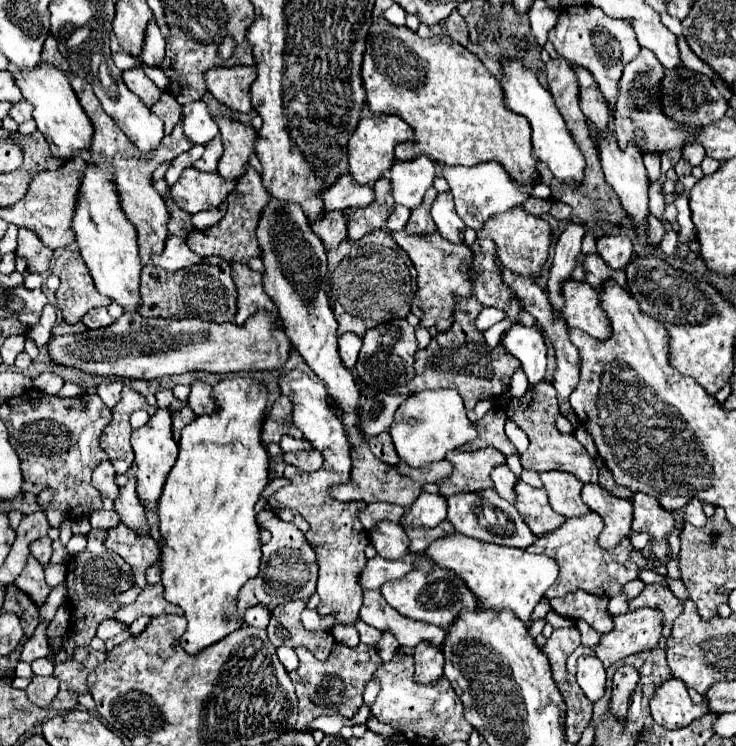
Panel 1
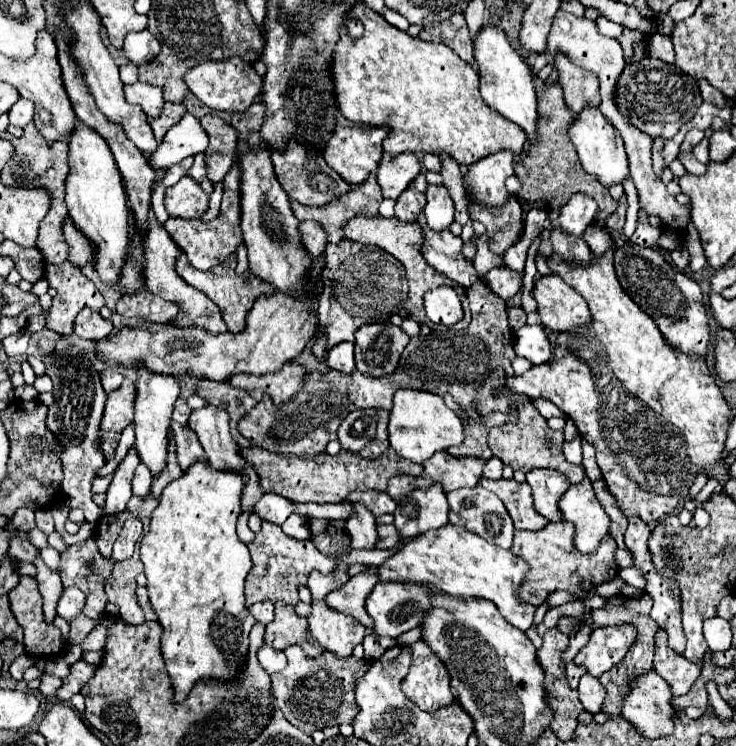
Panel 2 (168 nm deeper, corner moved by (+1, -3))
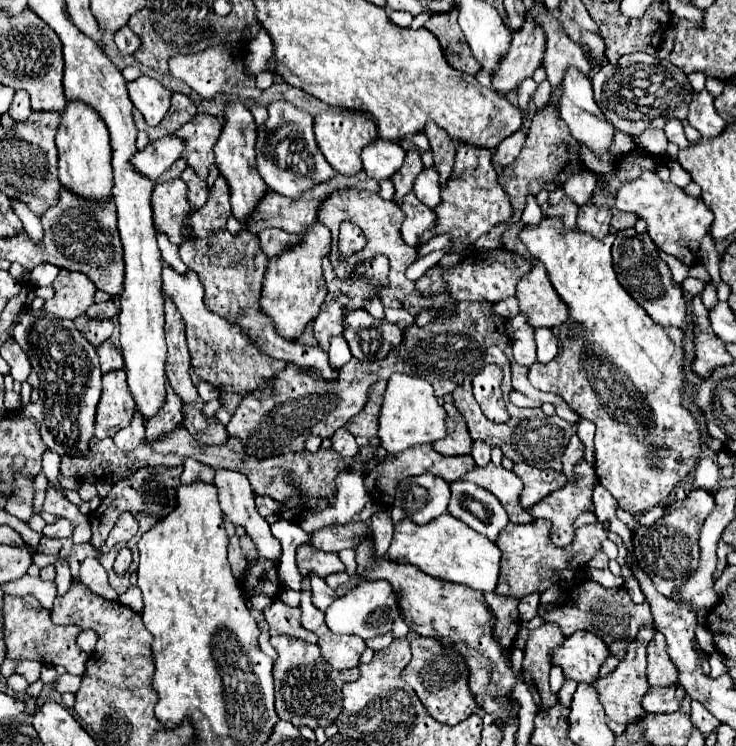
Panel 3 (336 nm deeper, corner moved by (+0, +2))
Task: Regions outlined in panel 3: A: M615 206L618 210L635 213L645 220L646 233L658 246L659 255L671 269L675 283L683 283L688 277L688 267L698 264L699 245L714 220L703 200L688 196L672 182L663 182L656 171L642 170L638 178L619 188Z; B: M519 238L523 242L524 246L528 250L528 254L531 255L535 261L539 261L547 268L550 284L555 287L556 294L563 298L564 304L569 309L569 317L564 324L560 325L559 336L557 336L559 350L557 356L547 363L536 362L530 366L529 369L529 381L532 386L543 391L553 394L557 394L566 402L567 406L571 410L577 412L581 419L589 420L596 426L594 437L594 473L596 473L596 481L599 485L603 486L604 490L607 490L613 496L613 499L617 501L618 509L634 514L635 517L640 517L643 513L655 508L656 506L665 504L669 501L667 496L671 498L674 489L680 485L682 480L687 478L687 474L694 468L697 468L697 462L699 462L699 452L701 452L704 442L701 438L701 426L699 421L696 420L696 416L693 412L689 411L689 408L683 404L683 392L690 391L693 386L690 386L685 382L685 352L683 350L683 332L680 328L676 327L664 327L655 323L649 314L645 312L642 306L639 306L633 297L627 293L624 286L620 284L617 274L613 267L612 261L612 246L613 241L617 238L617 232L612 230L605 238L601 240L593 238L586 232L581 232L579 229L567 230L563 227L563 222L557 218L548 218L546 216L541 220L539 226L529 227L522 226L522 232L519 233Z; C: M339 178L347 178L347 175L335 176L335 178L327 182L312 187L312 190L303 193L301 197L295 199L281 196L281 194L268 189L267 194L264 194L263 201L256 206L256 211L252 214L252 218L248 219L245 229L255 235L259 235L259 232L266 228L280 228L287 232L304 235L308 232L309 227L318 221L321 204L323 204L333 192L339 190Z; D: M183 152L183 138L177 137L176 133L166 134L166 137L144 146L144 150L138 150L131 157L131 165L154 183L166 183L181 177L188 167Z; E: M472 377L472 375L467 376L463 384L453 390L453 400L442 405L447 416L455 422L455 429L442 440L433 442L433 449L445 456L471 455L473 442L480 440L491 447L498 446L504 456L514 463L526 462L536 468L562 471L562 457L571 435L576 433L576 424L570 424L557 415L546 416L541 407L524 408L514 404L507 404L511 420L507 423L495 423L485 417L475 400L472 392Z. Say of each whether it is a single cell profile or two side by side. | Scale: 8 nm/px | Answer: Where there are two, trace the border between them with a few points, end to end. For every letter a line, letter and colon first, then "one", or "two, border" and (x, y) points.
A: two, border (658, 249), (671, 253), (687, 267)
B: one
C: one
D: two, border (181, 157), (164, 171), (155, 180), (156, 182)
E: two, border (452, 400), (452, 404), (466, 422), (470, 438), (473, 441)

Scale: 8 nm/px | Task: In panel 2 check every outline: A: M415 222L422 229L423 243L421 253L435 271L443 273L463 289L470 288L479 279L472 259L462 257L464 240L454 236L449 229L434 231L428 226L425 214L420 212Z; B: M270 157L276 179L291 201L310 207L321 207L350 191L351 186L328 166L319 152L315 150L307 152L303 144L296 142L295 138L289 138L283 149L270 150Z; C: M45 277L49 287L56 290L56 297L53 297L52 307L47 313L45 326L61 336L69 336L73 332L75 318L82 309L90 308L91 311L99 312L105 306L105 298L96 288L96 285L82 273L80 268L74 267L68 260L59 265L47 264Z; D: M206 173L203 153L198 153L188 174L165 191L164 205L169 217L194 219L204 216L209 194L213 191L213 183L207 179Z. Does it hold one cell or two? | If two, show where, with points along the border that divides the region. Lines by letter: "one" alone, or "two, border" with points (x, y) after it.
A: one
B: one
C: one
D: two, border (187, 175), (198, 185), (208, 194)

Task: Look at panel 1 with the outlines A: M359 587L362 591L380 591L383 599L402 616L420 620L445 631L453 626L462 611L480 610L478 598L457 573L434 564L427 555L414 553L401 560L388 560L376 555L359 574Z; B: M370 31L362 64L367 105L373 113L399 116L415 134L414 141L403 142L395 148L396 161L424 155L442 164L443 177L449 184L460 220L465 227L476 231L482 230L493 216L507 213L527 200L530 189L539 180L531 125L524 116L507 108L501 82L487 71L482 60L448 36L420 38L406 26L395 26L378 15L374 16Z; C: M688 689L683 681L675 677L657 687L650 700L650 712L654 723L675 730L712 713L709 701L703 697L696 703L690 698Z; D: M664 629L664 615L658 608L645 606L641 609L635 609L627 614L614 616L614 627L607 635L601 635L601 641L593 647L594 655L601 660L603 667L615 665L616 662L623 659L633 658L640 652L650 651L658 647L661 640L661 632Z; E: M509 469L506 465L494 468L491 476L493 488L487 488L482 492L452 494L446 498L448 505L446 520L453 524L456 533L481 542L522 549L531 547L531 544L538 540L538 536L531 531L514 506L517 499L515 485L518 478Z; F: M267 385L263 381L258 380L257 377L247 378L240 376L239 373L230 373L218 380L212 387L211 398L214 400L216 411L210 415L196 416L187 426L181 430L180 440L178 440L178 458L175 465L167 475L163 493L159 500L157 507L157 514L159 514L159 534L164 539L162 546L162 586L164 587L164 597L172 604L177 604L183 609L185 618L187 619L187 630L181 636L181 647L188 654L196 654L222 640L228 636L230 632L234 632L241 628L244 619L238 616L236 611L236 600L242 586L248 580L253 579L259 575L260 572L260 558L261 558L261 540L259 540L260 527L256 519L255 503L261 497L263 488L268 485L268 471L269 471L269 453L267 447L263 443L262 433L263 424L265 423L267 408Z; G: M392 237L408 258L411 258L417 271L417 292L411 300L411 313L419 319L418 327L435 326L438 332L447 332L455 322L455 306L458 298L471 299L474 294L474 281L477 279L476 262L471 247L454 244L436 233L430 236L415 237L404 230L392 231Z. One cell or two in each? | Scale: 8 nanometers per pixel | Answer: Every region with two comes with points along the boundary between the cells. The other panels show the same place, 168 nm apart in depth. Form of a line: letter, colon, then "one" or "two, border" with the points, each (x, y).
A: two, border (419, 554), (415, 558), (412, 567), (406, 573), (397, 579), (387, 582), (380, 590)
B: two, border (443, 165), (470, 166), (477, 163), (496, 161), (518, 185), (529, 191)
C: one
D: one
E: two, border (492, 488), (503, 498), (513, 505)
F: one
G: one

